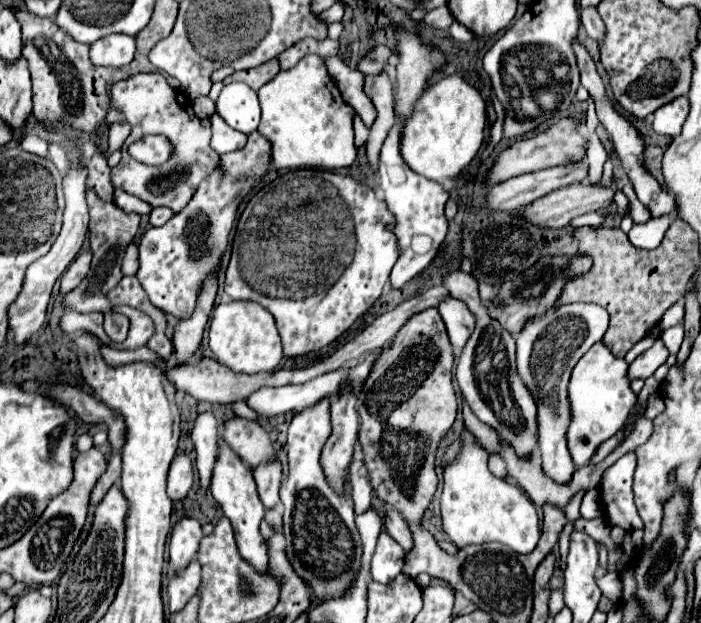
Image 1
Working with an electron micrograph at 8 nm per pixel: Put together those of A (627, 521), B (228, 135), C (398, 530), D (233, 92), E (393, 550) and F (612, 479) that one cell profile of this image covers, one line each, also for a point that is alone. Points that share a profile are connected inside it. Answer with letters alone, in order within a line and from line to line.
A F
B
C
D
E

